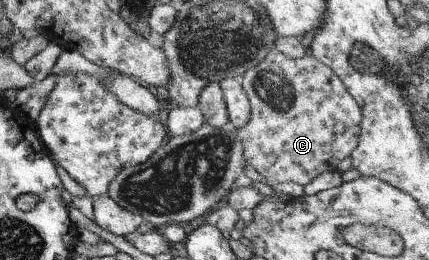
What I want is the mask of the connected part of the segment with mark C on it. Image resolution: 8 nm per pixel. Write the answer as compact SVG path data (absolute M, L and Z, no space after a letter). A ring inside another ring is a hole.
M273 48L267 53L267 56L257 64L257 66L253 66L253 68L246 70L241 78L239 78L239 81L241 88L243 88L243 92L245 92L245 96L247 96L247 100L249 101L250 115L247 124L243 124L241 128L235 129L235 136L237 136L239 142L241 142L243 160L247 162L247 165L252 167L254 176L259 176L260 178L265 178L266 180L277 183L297 183L302 187L315 178L315 176L318 176L323 172L335 170L336 164L339 163L340 160L343 160L343 158L347 158L347 156L351 154L353 148L355 148L360 132L360 106L357 106L355 100L349 96L349 93L345 90L345 86L343 86L341 80L337 78L337 75L333 74L327 66L321 64L318 60L315 60L310 53L292 59L287 58L287 56Z

